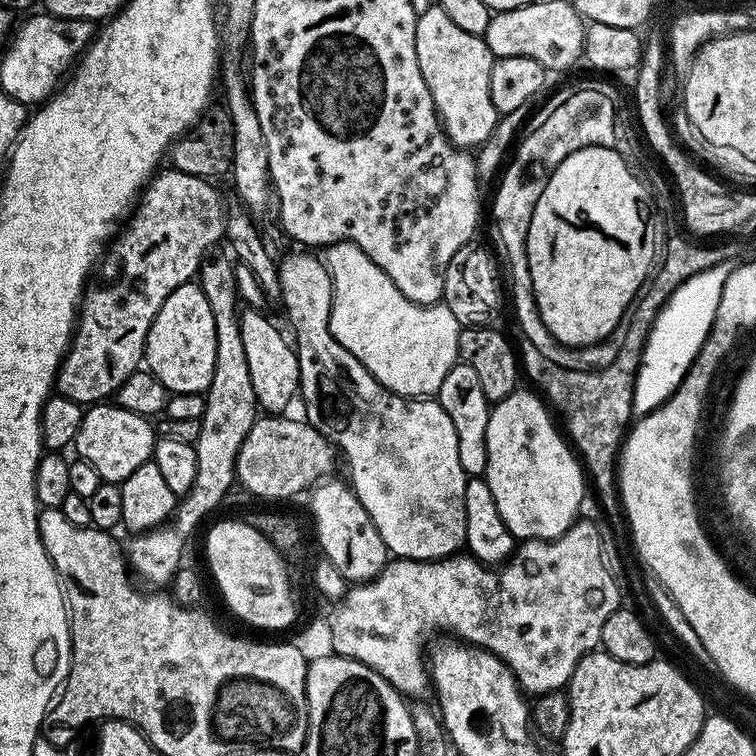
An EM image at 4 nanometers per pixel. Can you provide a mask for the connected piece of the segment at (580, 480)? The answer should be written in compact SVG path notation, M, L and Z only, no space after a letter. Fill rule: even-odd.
M517 390L506 398L495 401L491 405L486 426L488 461L483 477L488 481L490 494L494 494L494 502L498 502L498 514L502 514L502 522L506 522L506 526L520 542L553 540L562 535L567 528L571 528L581 515L580 503L584 500L584 480L586 484L586 472L577 453L570 447L561 429L559 427L556 429L552 425L553 413L549 405L535 391L533 392Z

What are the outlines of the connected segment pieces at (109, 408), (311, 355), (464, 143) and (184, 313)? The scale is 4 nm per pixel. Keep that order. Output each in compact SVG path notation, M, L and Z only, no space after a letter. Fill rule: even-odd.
M101 402L91 405L85 411L82 426L78 426L74 452L79 459L90 462L90 466L94 466L94 470L98 470L103 483L120 485L126 478L130 478L130 474L134 474L134 470L138 470L138 466L151 461L157 439L153 421L149 417L130 414L130 410L122 410L114 402Z
M296 251L300 252L290 253L284 261L281 259L278 267L280 269L282 305L284 304L285 310L288 311L288 320L292 323L293 333L291 332L291 335L294 337L294 347L298 358L298 370L300 371L300 391L298 396L301 401L304 399L305 413L303 412L303 415L308 423L314 425L320 433L332 441L333 445L342 453L343 459L344 456L348 459L348 468L352 471L350 487L356 493L356 497L362 502L366 514L370 514L370 518L374 522L382 542L388 547L389 553L393 557L406 560L443 560L457 555L466 545L466 482L469 477L465 476L462 470L462 462L458 462L458 434L454 434L454 422L450 422L450 414L446 414L446 410L442 410L439 399L400 396L386 386L382 386L370 374L370 370L366 366L362 366L362 362L358 362L358 358L354 358L354 354L350 354L350 350L346 350L346 346L342 346L337 342L330 330L332 275L328 273L327 263L321 257L319 260L318 257L311 256L308 253L311 251Z
M433 6L417 15L414 46L422 78L426 78L448 139L458 148L479 149L486 138L492 136L498 119L494 102L490 102L490 70L494 57L484 37L466 34L446 10Z
M196 282L178 286L178 290L174 290L170 298L166 298L166 302L162 302L162 310L158 310L148 331L144 347L144 364L147 371L153 372L158 382L162 382L162 386L166 386L172 394L207 393L208 387L218 376L216 375L216 316L212 313L212 304L203 291L207 292Z

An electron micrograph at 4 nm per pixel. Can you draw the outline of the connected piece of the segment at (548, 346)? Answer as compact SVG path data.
M503 169L498 183L495 185L496 197L492 200L492 220L496 223L496 236L504 247L504 256L508 259L508 268L512 271L512 292L510 288L510 304L516 307L516 320L520 323L520 336L534 342L537 350L542 350L550 362L563 368L573 368L579 372L595 372L598 367L595 347L568 348L558 343L546 330L546 322L538 314L538 306L534 298L534 286L530 282L530 262L526 254L526 234L530 230L530 218L534 218L534 206L538 206L538 198L542 198L542 190L546 190L546 182L552 172L510 172Z

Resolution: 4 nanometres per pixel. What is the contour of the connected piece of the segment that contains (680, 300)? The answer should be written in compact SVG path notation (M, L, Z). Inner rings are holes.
M729 258L718 262L682 281L665 302L664 309L652 324L644 347L644 357L636 375L632 411L637 417L648 416L660 404L667 402L670 394L674 394L674 390L682 382L686 370L699 354L706 334L714 322L714 314L718 310L718 302L726 286L726 278L730 278L732 271L738 266L734 260Z

